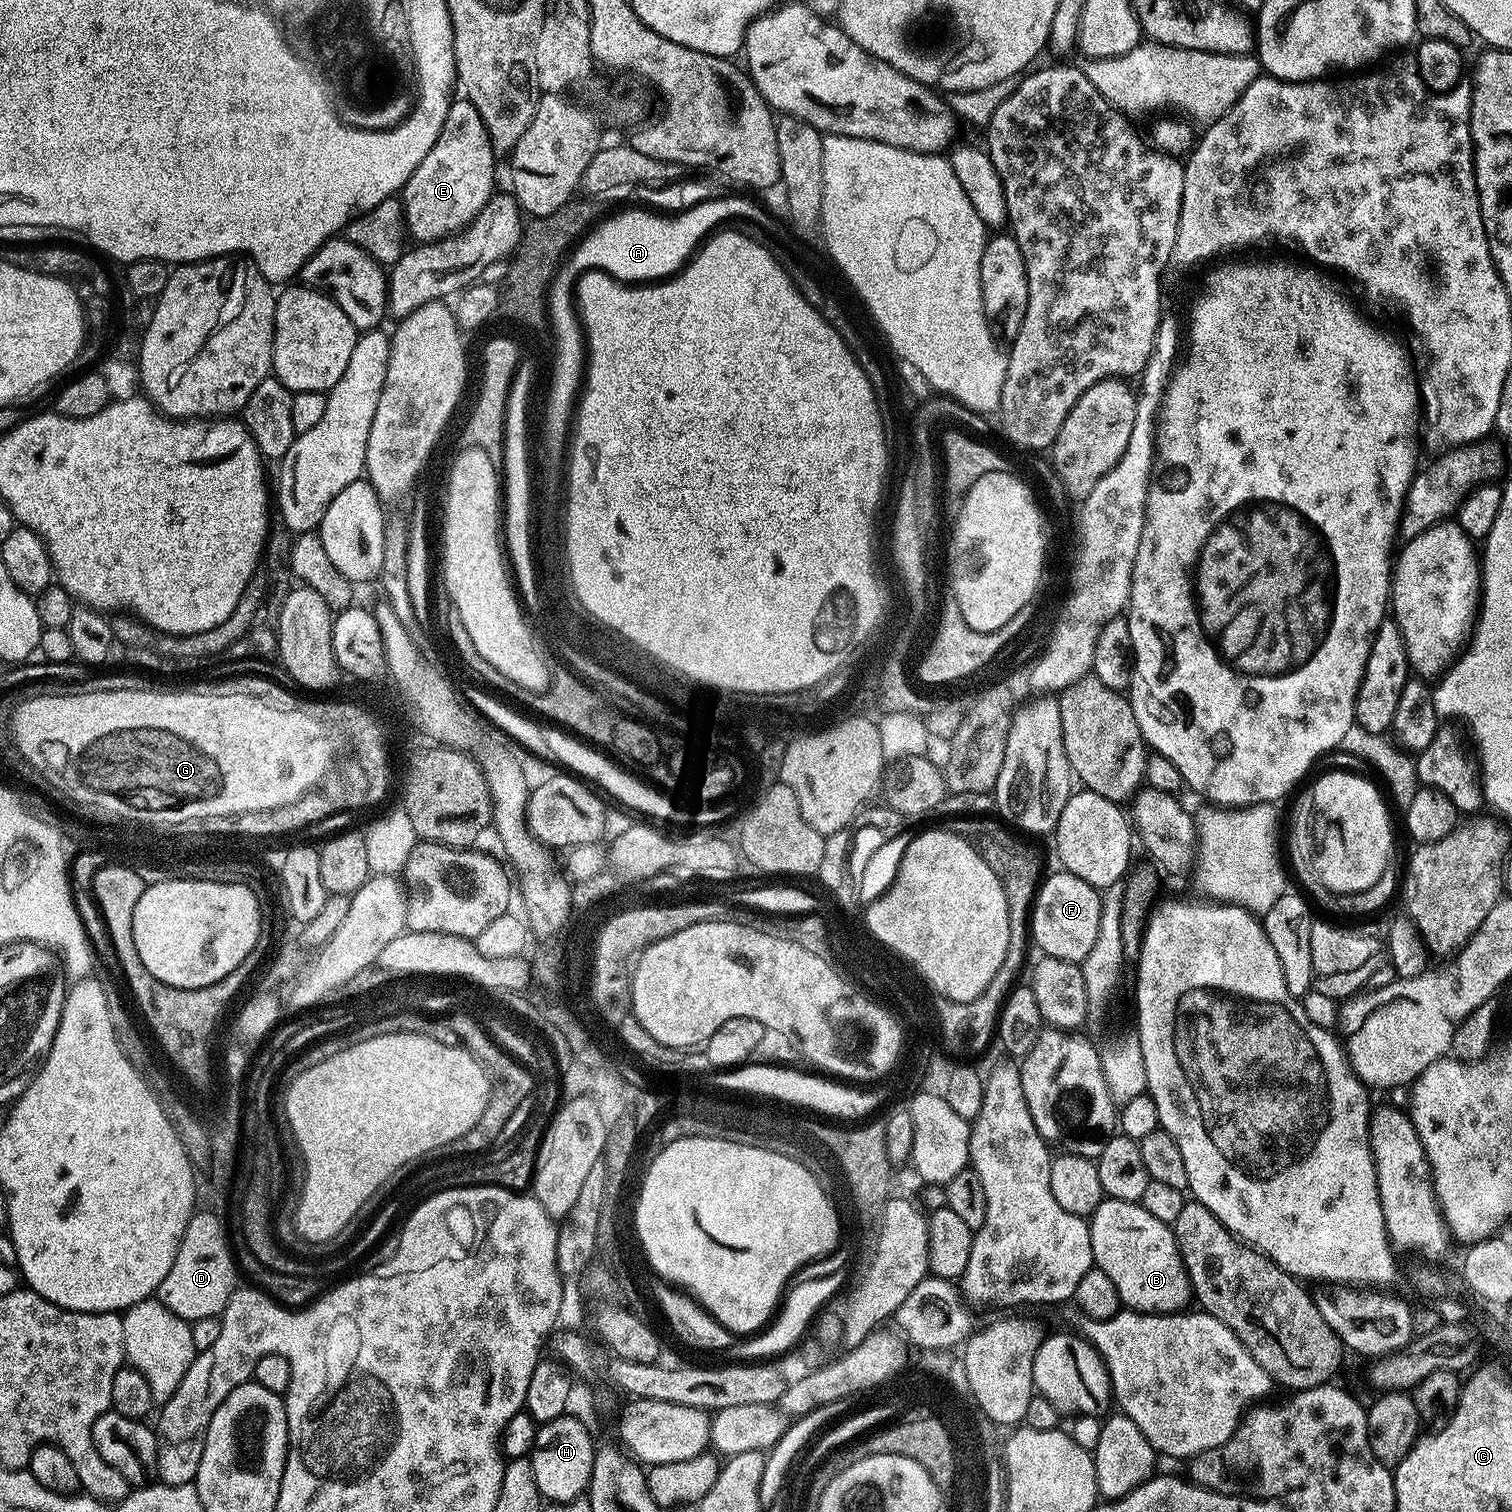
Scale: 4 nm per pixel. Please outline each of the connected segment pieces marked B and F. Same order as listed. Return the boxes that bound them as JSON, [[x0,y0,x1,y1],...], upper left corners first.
[[1090,1198,1193,1316],[1030,870,1101,964]]

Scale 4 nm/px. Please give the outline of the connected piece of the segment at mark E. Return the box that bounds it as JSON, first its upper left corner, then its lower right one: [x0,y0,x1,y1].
[402,99,497,242]

